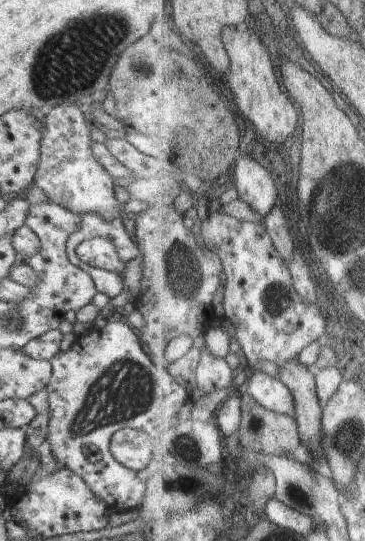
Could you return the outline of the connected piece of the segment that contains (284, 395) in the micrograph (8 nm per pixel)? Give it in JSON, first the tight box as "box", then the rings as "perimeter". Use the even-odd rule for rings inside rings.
{"box":[244,373,298,417],"perimeter":[[[266,373],[250,374],[244,391],[249,391],[261,404],[271,410],[294,417],[298,414],[295,393],[279,376],[273,377]]]}

